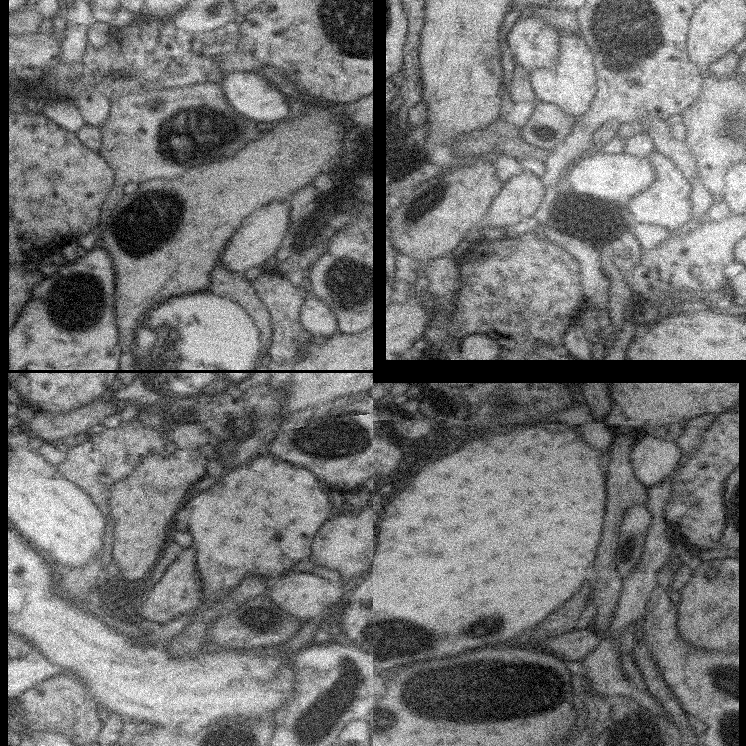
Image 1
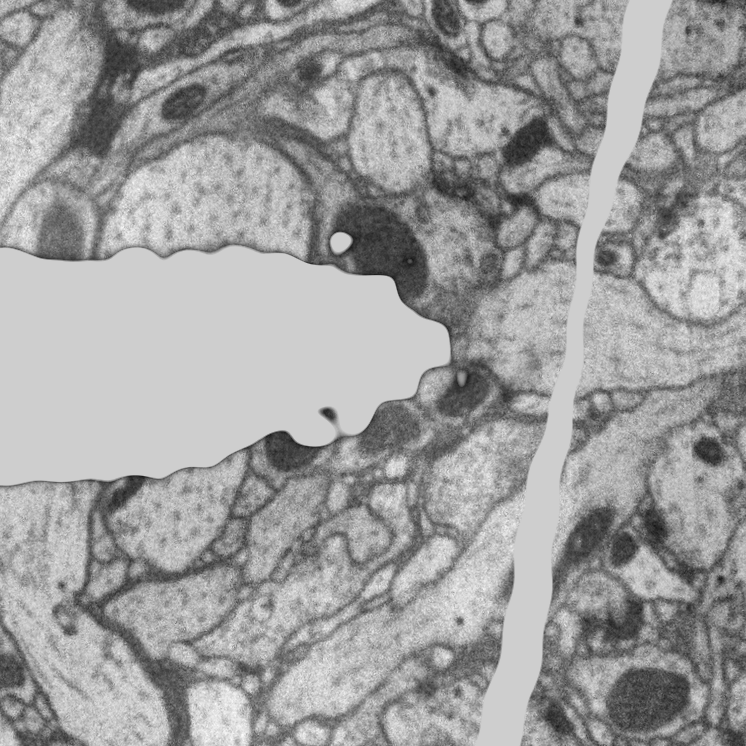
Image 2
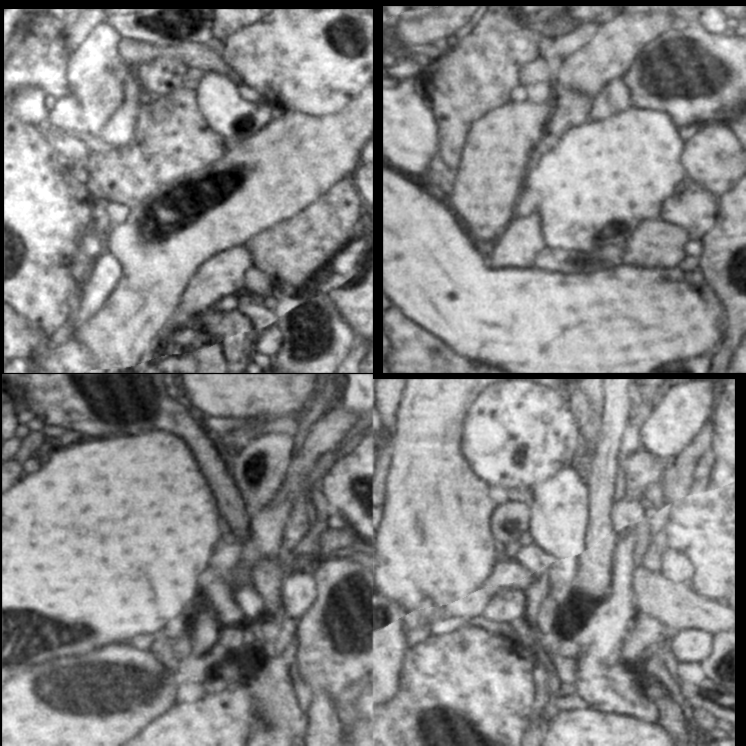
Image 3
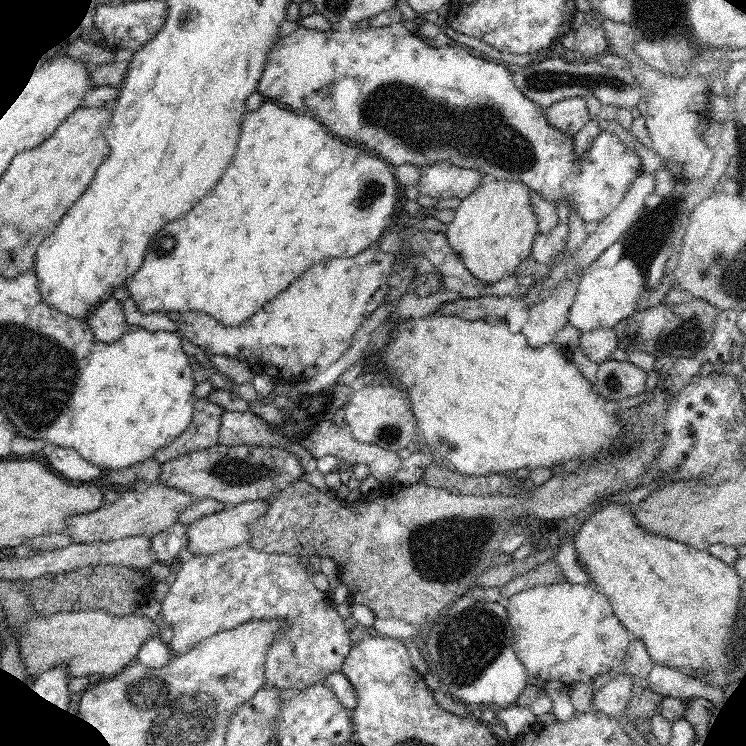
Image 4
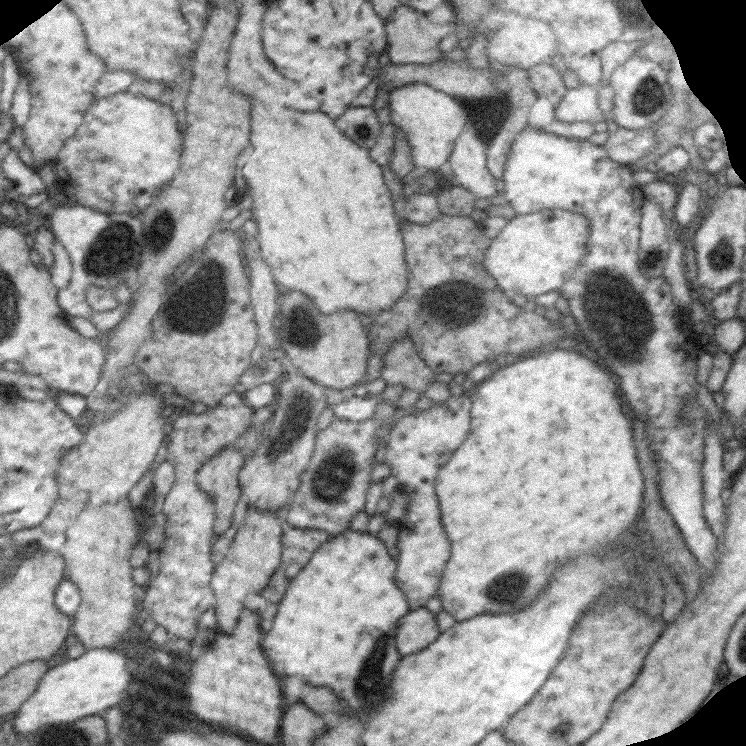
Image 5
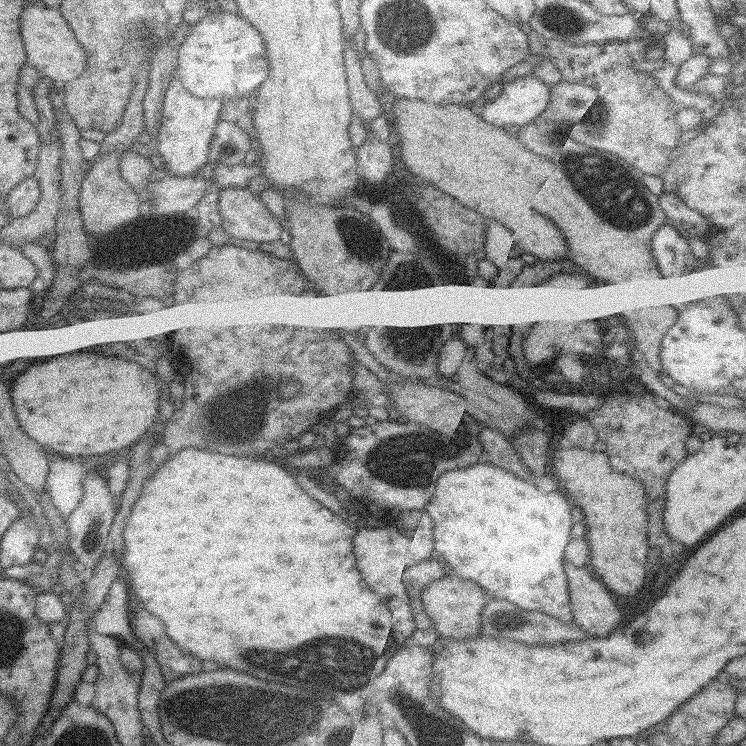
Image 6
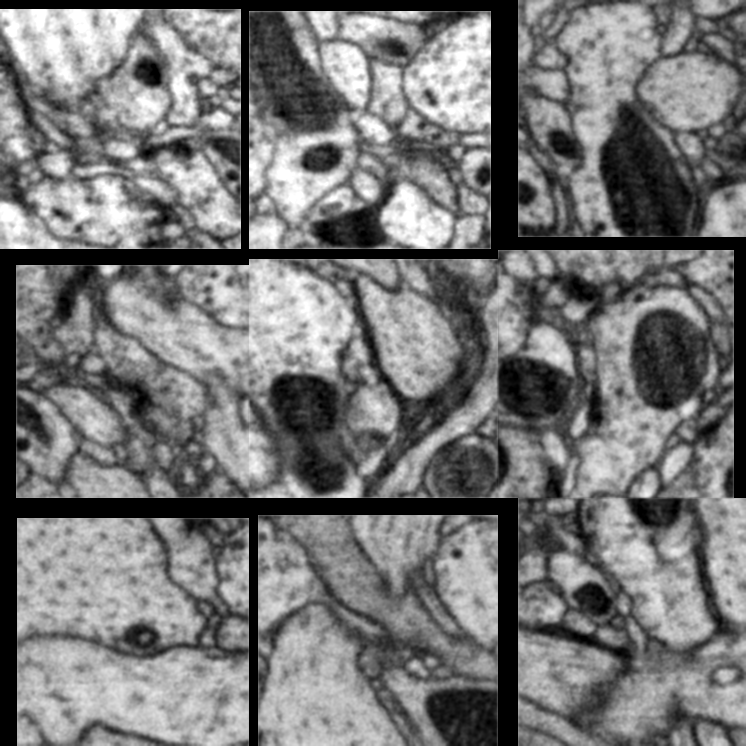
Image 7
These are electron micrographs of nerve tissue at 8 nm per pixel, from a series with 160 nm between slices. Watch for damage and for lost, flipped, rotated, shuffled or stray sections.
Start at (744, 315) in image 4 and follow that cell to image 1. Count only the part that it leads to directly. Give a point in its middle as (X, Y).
(716, 25)

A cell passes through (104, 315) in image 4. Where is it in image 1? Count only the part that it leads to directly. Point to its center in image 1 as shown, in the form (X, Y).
(305, 595)

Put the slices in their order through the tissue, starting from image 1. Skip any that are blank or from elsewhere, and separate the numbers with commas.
1, 6, 3, 2, 5, 7, 4

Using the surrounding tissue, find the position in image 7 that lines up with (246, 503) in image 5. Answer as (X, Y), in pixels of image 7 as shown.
(54, 424)

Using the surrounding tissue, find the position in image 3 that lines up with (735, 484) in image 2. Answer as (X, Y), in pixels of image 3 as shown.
(311, 19)

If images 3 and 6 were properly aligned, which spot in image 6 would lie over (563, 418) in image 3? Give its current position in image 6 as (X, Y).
(179, 43)

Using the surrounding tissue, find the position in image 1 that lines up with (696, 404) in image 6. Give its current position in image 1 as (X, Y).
(75, 413)

